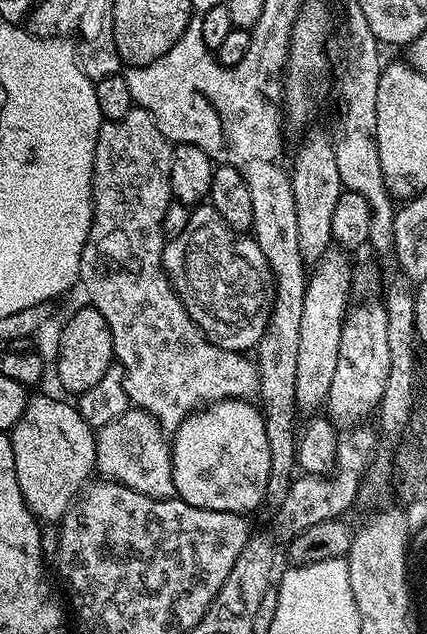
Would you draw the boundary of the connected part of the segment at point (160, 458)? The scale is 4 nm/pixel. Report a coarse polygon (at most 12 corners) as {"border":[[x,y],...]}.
{"border":[[131,407],[96,430],[96,472],[176,494],[166,430]]}

